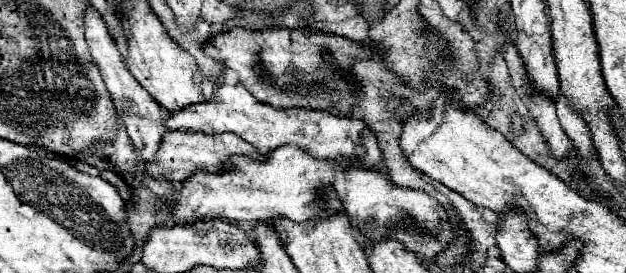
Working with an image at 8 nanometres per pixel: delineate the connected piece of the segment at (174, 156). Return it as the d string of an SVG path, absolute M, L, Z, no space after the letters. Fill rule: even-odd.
M167 132L163 138L163 146L159 148L159 158L157 162L145 164L147 176L159 178L159 180L167 180L173 184L185 182L187 178L191 178L191 174L195 174L197 170L207 170L207 172L217 172L223 166L229 164L231 156L247 156L251 160L267 160L267 156L259 154L249 142L237 138L235 134L227 132L221 134L219 138L211 136L211 134L201 134L201 132Z

